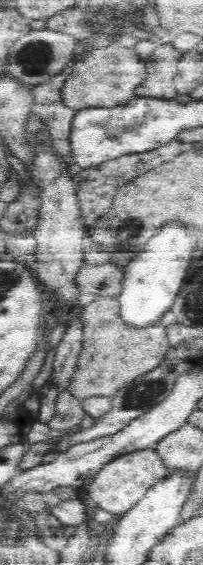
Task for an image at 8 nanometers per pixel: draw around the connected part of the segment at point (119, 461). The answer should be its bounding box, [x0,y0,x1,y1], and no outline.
[86,446,171,512]

